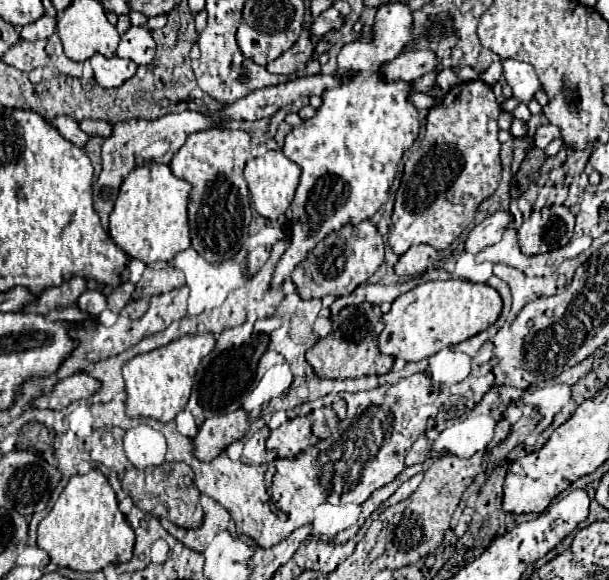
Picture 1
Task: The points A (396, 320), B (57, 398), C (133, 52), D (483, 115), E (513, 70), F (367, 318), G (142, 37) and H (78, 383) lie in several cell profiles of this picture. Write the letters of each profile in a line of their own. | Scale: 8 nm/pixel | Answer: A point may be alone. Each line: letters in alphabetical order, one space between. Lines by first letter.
A
B H
C G
D
E
F

